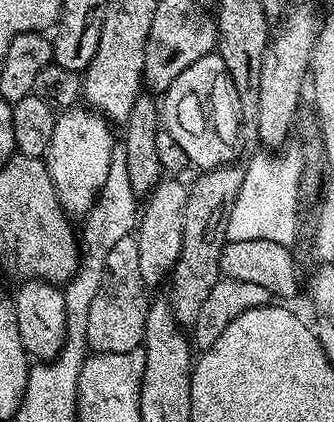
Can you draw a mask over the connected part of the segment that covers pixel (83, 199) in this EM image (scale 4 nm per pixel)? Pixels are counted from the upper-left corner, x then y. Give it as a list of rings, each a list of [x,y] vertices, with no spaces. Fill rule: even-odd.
[[[91,107],[80,108],[63,110],[57,116],[54,135],[50,135],[50,147],[44,162],[61,208],[71,216],[82,217],[92,209],[103,183],[106,183],[114,137],[113,126],[101,114]]]

